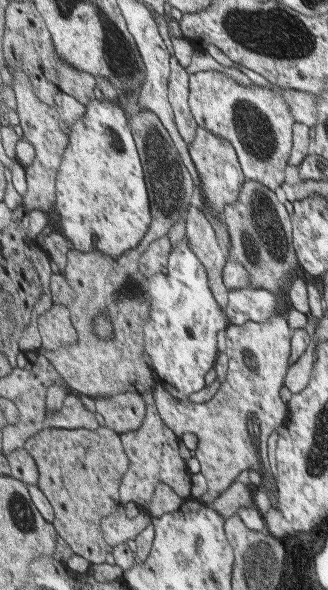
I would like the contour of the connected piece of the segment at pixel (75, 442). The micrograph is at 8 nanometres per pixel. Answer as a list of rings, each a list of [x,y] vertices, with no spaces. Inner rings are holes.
[[[104,425],[96,430],[45,427],[26,442],[25,449],[36,457],[42,473],[40,489],[56,513],[54,529],[74,554],[91,565],[106,563],[114,551],[106,541],[101,521],[122,504],[121,483],[131,464],[122,442],[121,434]],[[72,446],[84,449],[84,459],[80,463],[78,459],[66,459],[66,465],[60,465],[60,455]]]

